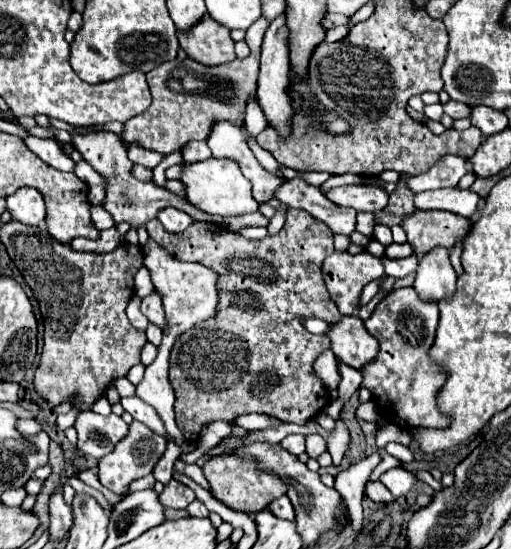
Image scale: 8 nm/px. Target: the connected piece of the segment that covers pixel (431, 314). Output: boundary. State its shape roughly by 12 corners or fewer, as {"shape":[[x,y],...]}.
{"shape":[[412,287],[364,325],[380,355],[360,371],[380,419],[446,427],[446,373],[430,365],[438,303]]}

